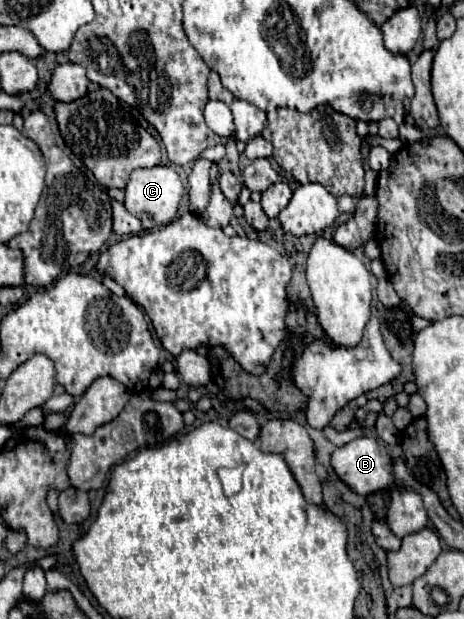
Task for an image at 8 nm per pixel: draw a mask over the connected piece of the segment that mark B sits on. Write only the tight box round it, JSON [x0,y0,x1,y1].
[331,437,393,495]

